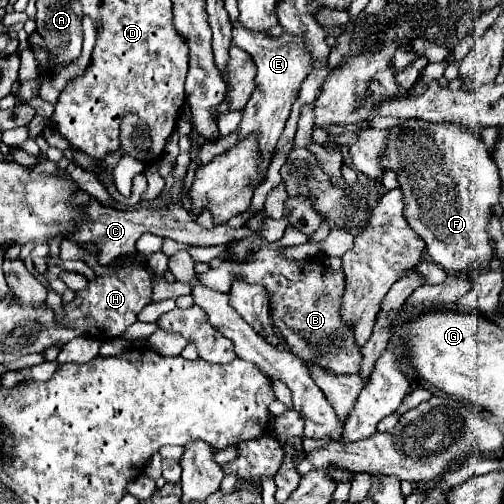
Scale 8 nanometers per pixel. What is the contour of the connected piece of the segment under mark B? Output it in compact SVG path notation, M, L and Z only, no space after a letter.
M266 245L245 262L224 261L218 269L210 267L206 273L198 275L198 281L204 287L210 287L222 293L230 292L234 277L240 277L246 283L264 285L270 299L272 321L284 335L290 351L294 351L306 363L312 361L338 375L356 373L360 369L362 353L354 343L354 333L344 325L338 313L340 299L346 285L342 271L322 269L324 265L318 263L316 257L290 261L280 257L280 253L282 251L278 247Z

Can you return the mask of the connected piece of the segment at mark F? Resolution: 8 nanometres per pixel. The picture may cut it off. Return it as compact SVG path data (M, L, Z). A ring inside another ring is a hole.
M400 121L388 129L382 167L396 173L404 193L404 217L426 241L426 251L436 265L469 277L476 269L490 267L494 241L488 235L488 221L502 185L498 167L476 131L450 121Z

